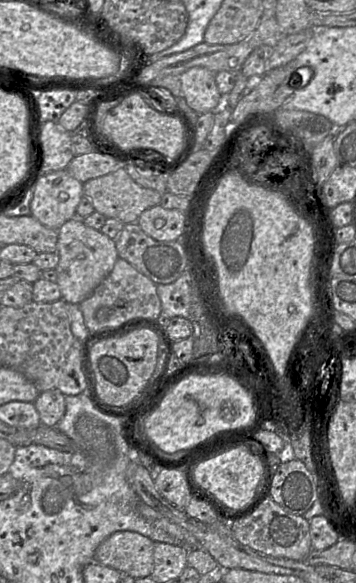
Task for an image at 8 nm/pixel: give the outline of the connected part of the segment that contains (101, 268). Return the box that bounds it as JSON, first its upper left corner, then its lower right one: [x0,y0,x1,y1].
[55,218,119,304]

